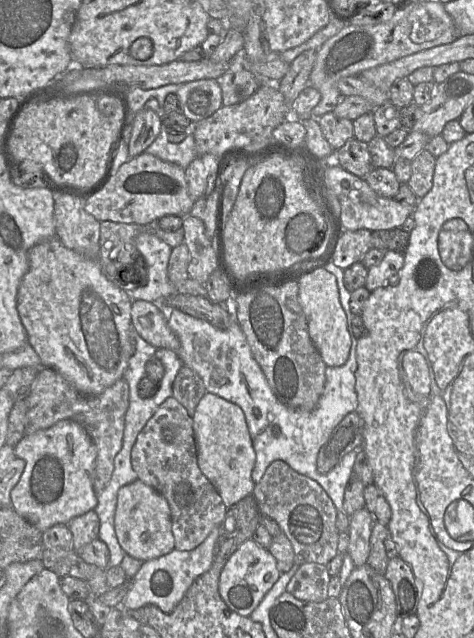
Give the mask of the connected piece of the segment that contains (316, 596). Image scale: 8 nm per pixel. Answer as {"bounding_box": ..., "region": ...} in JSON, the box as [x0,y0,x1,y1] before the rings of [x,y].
{"bounding_box":[286,564,330,602],"region":[[[301,564],[289,581],[286,591],[305,602],[322,602],[329,597],[330,579],[327,566],[324,564]]]}

